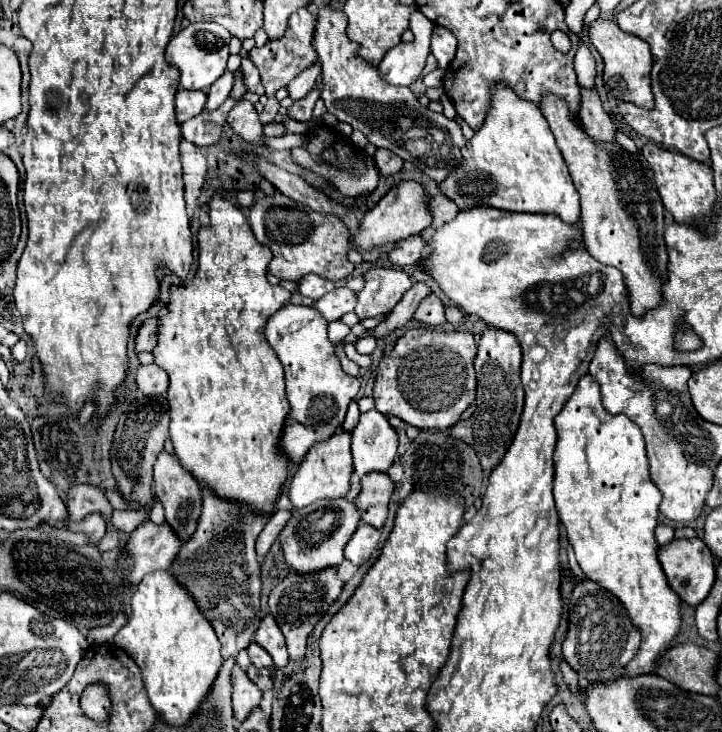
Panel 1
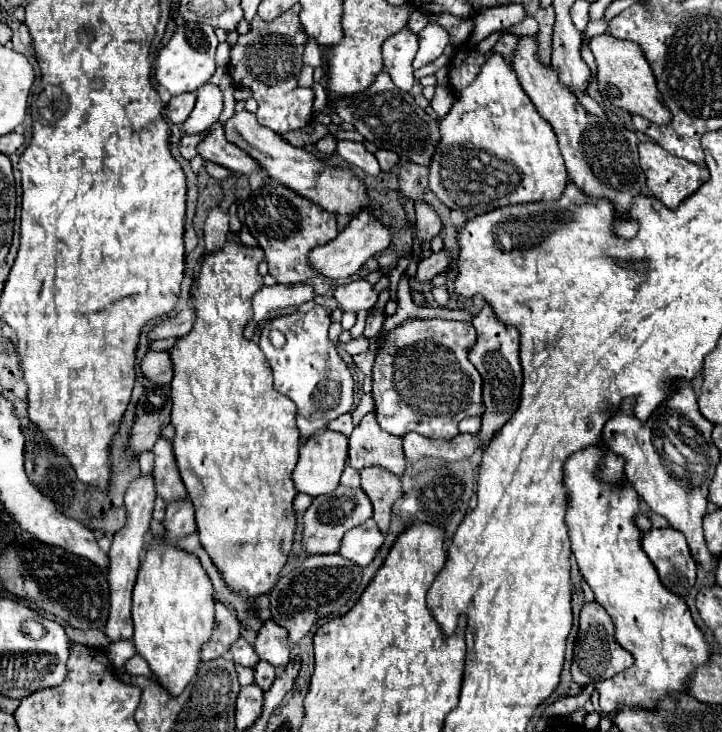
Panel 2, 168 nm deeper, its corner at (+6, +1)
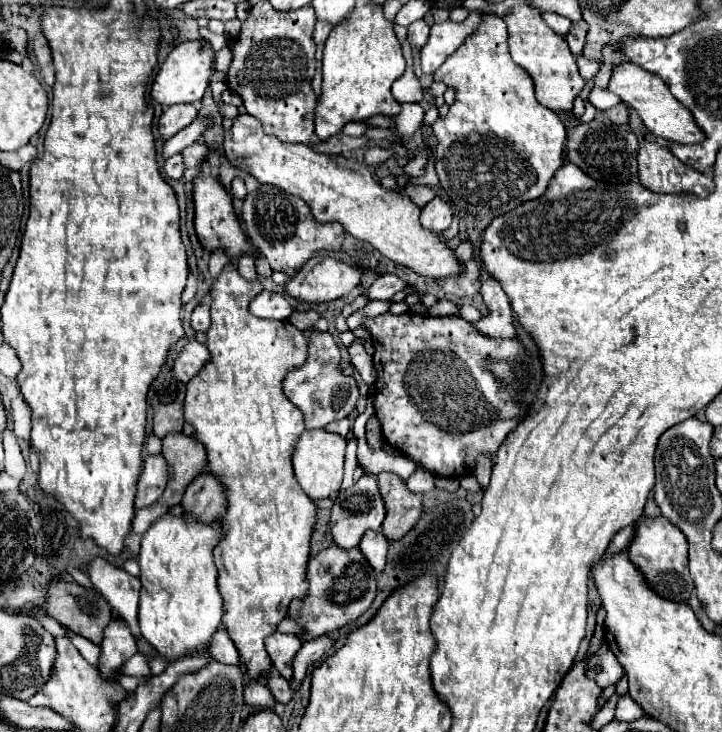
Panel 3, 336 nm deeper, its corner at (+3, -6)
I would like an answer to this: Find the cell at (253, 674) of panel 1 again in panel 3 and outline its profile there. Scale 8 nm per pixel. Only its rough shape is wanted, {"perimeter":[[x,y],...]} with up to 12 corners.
{"perimeter":[[282,675],[266,679],[266,687],[280,703],[288,703],[294,695]]}

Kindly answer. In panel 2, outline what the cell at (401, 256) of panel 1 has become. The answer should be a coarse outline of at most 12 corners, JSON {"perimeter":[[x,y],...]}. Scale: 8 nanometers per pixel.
{"perimeter":[[415,204],[417,238],[431,242],[441,232],[441,218],[431,204]]}

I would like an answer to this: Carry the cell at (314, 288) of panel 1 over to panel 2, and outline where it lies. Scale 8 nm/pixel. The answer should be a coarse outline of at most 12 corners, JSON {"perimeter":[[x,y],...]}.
{"perimeter":[[305,284],[263,286],[253,296],[247,340],[273,310],[287,310],[313,300]]}

